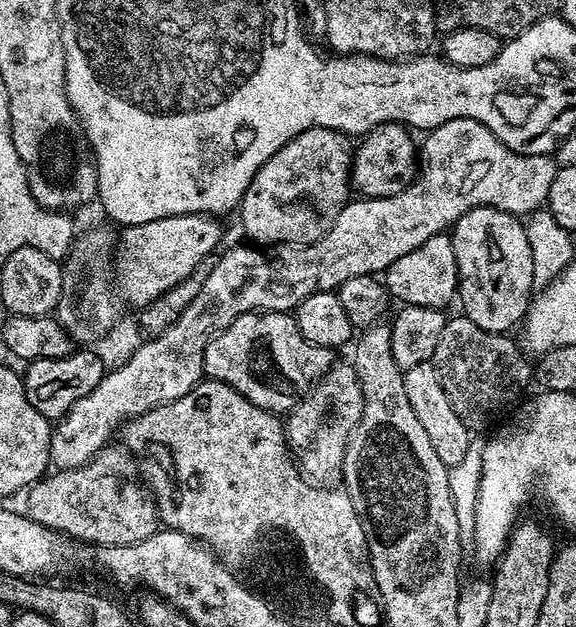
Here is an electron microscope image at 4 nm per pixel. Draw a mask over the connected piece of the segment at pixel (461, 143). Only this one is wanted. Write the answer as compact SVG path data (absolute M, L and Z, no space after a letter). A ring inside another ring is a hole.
M472 119L445 121L440 127L432 127L424 139L427 140L421 143L421 166L410 185L399 195L383 199L352 198L343 206L329 230L315 243L231 247L219 260L216 258L209 277L205 277L205 285L201 285L201 293L189 301L185 313L181 313L181 317L177 317L177 321L165 329L165 333L143 341L147 343L141 344L116 371L108 370L101 385L97 385L93 393L81 397L81 401L73 404L71 410L58 420L51 437L50 466L55 471L68 471L85 465L112 442L111 434L114 431L116 434L124 421L177 401L177 397L185 397L185 393L193 390L204 378L203 354L209 341L221 334L237 317L253 311L291 313L301 301L305 301L305 297L318 291L335 291L342 283L349 281L349 277L378 276L386 272L397 257L413 253L413 249L417 249L417 245L425 245L429 237L444 234L474 207L496 207L511 215L527 217L546 204L549 185L553 185L557 170L557 163L554 163L551 155L517 153L506 147L485 125Z

